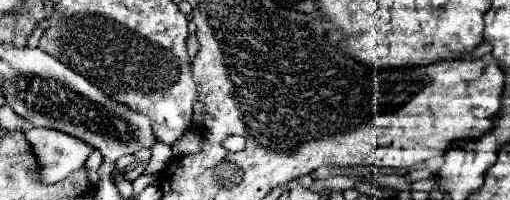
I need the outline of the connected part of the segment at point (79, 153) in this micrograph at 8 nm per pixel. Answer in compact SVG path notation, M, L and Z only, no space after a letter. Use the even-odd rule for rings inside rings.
M33 127L25 131L25 135L33 145L37 161L43 165L43 183L63 181L95 151L95 147L89 147L89 143L81 143L81 139L73 139L71 135L49 131L45 127Z

